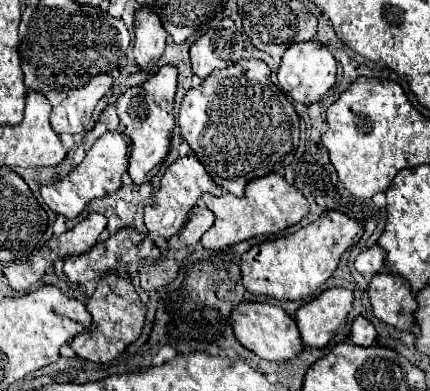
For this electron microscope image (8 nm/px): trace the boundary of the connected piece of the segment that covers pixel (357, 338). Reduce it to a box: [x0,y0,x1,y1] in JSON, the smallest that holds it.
[350,316,376,346]

